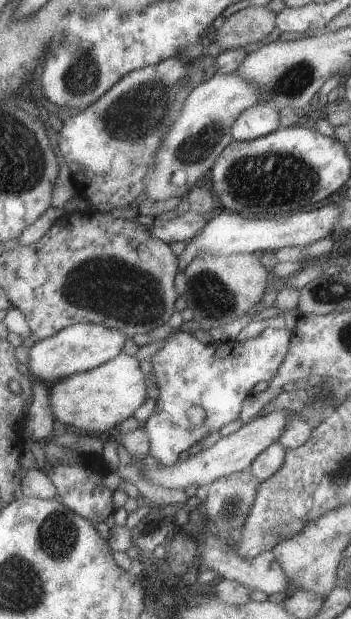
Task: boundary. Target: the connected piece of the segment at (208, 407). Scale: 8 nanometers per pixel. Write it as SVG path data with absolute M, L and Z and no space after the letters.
M264 328L256 337L229 343L213 341L204 345L186 332L167 339L148 359L159 391L154 410L144 424L149 455L161 465L172 466L181 451L238 419L242 403L255 383L268 382L276 374L287 353L290 336L285 329Z

